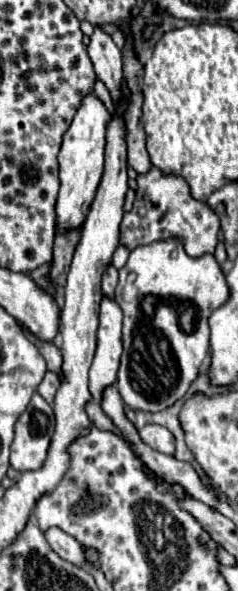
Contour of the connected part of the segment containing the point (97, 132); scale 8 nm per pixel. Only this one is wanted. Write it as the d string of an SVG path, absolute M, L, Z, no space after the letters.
M91 92L89 96L83 96L81 106L73 116L73 122L63 136L63 144L59 150L59 178L61 178L61 190L59 190L59 200L57 200L59 232L81 226L89 212L97 184L103 174L103 150L107 144L105 130L107 130L109 120L111 120L109 110L99 100L99 96Z

